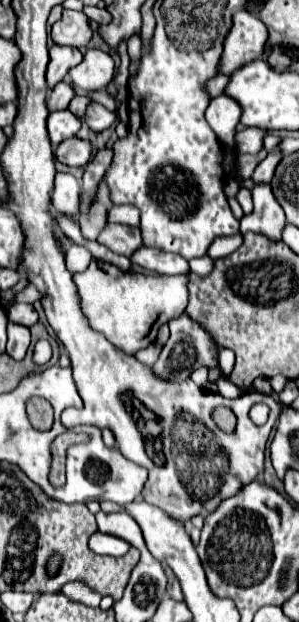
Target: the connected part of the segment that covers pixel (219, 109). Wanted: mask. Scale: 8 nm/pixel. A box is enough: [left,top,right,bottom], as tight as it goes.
[205,95,241,147]

